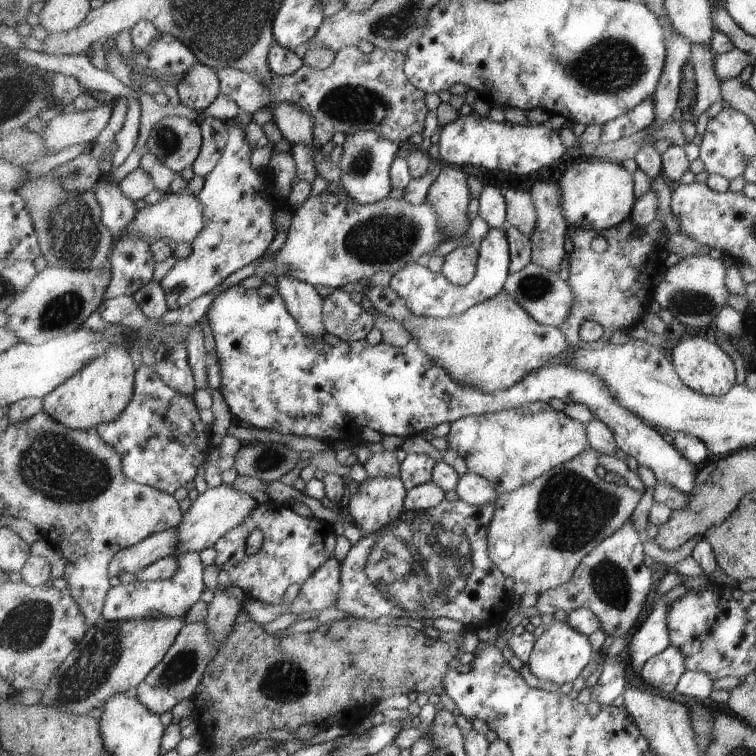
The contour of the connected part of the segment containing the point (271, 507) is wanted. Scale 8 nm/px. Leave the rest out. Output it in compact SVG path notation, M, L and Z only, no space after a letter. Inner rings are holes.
M268 500L260 503L238 527L215 543L214 564L221 571L227 571L232 584L243 590L246 599L257 599L265 604L279 604L291 584L302 585L319 568L333 558L337 546L337 534L330 522L320 519L304 518L284 503ZM253 530L261 530L263 543L254 554L247 554L247 538Z

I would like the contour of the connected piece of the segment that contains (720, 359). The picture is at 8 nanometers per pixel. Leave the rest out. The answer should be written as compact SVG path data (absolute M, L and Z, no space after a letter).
M689 332L673 348L670 356L682 381L695 392L720 397L726 395L737 382L737 370L731 356L711 338L710 334L697 336L694 332Z

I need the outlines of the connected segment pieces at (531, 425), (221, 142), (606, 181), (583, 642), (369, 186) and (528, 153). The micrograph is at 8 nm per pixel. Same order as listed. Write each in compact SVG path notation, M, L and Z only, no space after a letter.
M541 401L498 413L463 417L450 425L447 438L450 448L456 450L466 462L467 470L490 480L499 494L513 492L524 484L533 482L552 468L564 465L590 447L587 425L584 422L569 418L564 410L557 411L548 403Z
M205 117L200 122L202 128L202 151L192 166L197 176L207 176L218 164L227 146L229 133L227 122L213 117Z
M583 157L562 174L559 184L562 190L563 216L567 224L575 228L606 231L631 218L638 198L635 198L635 180L622 165L605 160Z
M556 621L536 640L528 664L529 671L538 679L555 682L558 685L573 682L592 661L594 652L589 636L574 629L567 621Z
M358 131L347 135L343 143L343 154L339 166L343 171L340 184L344 190L362 205L372 205L387 197L391 192L392 180L390 170L395 162L399 143L383 138L373 131Z
M471 112L461 115L455 122L442 127L439 139L441 160L455 166L483 166L487 170L513 172L517 176L527 176L529 170L539 170L557 162L565 152L559 133L545 124L516 124L510 121L494 122L491 118L480 117Z

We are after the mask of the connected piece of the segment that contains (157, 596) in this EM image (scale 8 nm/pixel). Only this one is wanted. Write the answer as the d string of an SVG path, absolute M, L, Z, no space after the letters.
M188 552L178 556L178 573L169 580L136 580L125 585L114 586L107 595L103 618L107 621L132 621L133 619L151 619L159 617L185 617L187 612L203 598L208 586L204 575L206 566L201 562L199 553Z

